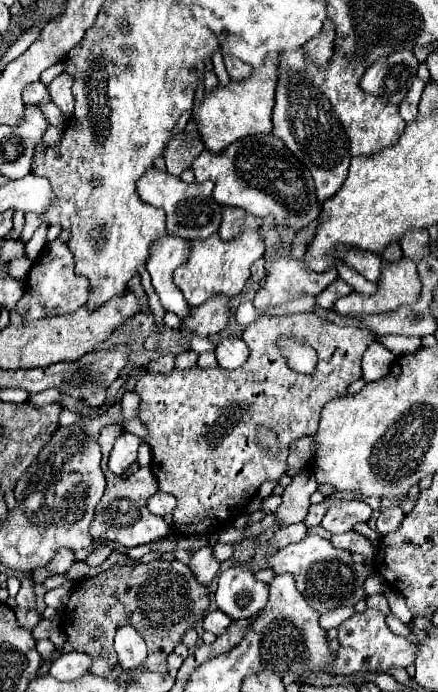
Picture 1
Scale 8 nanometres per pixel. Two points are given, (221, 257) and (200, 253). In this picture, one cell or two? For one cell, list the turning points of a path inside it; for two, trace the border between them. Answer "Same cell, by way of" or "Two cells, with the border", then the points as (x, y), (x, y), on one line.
Same cell, by way of (211, 257)

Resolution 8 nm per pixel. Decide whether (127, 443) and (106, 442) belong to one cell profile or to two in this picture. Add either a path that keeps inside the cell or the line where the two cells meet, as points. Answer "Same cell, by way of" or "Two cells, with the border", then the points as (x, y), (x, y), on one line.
Two cells, with the border (124, 430), (115, 441), (108, 466), (115, 475), (122, 475), (128, 472)

